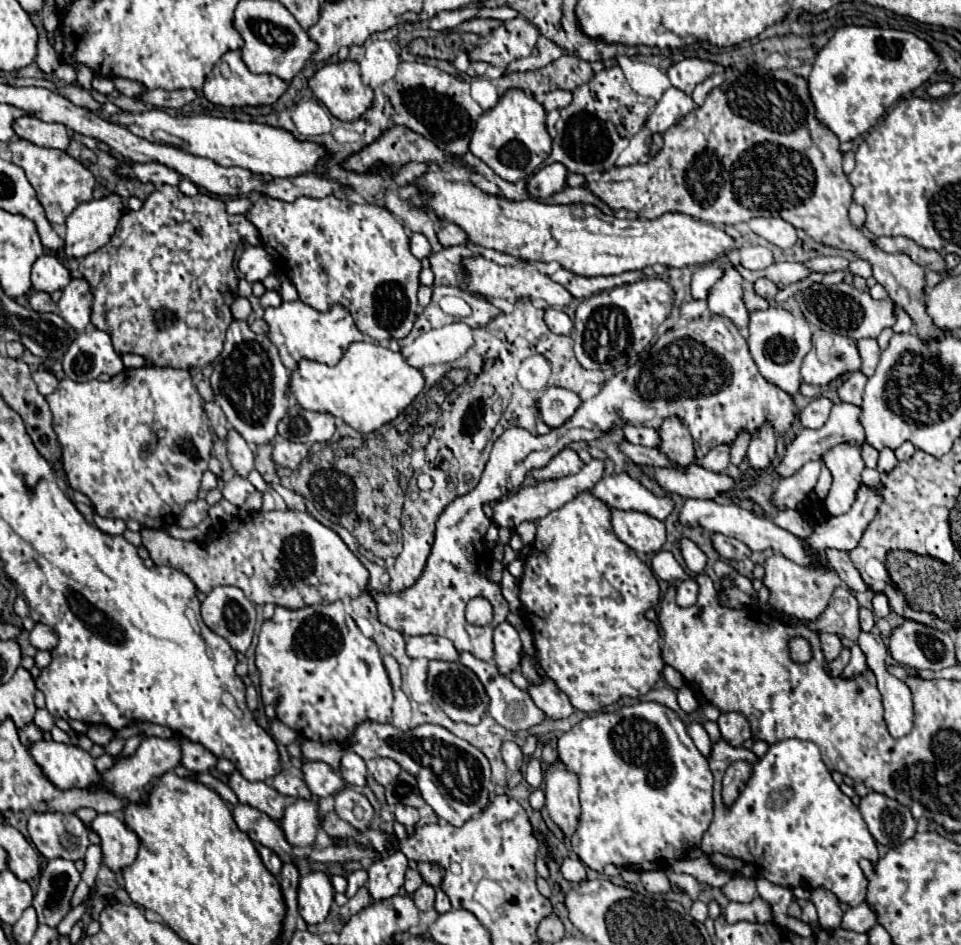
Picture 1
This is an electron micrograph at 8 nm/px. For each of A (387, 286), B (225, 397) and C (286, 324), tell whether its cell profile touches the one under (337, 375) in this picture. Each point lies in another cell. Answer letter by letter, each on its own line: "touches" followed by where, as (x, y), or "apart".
A: touches (373, 340)
B: touches (288, 388)
C: touches (324, 362)

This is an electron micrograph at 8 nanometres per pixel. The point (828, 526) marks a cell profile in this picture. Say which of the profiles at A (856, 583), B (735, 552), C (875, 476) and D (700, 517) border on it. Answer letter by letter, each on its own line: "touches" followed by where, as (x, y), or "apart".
A: touches (837, 549)
B: apart
C: touches (871, 488)
D: touches (805, 547)

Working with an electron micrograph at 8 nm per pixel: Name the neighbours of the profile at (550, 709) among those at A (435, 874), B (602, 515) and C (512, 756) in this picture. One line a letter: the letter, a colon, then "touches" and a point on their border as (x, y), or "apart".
A: apart
B: touches (557, 688)
C: apart

